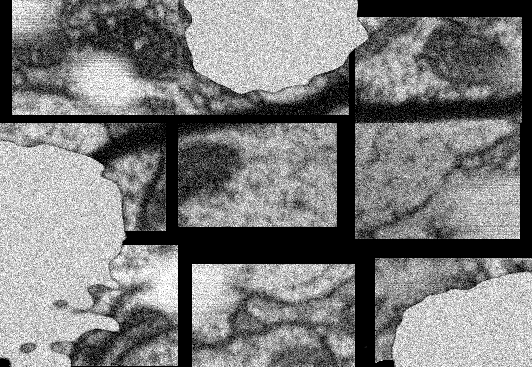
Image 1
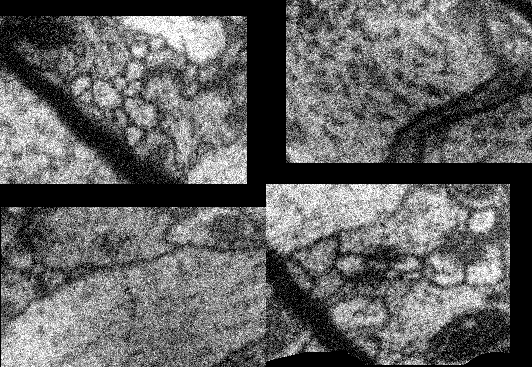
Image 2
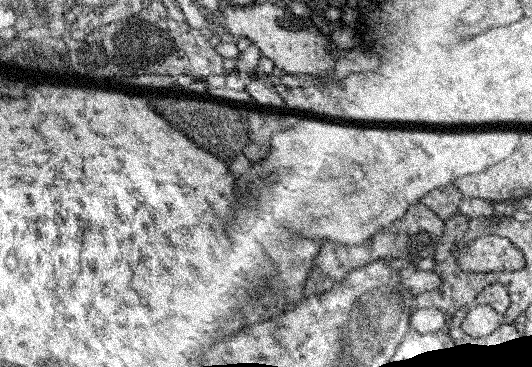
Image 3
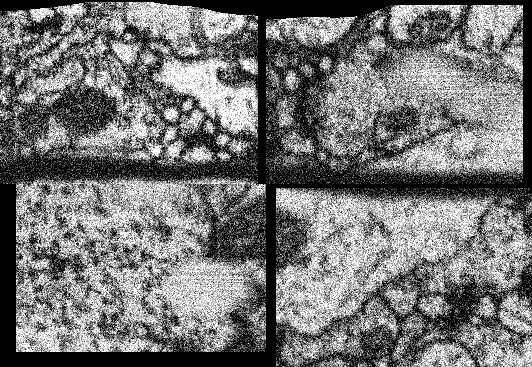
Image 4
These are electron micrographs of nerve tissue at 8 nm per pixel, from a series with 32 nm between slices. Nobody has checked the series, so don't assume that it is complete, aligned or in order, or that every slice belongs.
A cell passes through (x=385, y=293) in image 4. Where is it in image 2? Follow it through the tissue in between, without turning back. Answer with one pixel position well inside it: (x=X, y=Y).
(x=319, y=258)

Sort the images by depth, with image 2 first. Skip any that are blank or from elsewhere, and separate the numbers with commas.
2, 4, 3, 1

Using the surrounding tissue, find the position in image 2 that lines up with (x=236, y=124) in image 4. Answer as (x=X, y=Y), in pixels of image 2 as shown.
(x=204, y=58)

